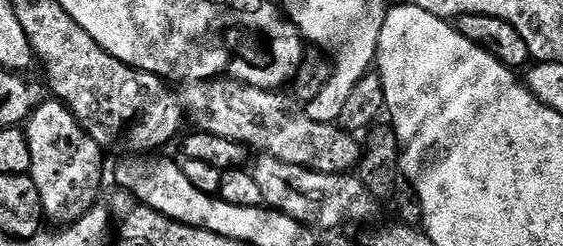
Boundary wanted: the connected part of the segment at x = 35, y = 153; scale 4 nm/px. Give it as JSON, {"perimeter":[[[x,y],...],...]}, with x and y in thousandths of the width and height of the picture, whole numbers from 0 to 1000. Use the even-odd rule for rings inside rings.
{"perimeter":[[[101,402],[76,407],[75,423],[53,463],[43,508],[50,565],[50,614],[57,614],[57,679],[52,715],[64,744],[64,776],[71,776],[75,858],[83,902],[98,898],[98,919],[115,923],[176,829],[174,780],[181,768],[181,638],[185,614],[149,533],[146,504],[135,484],[119,427]]]}

